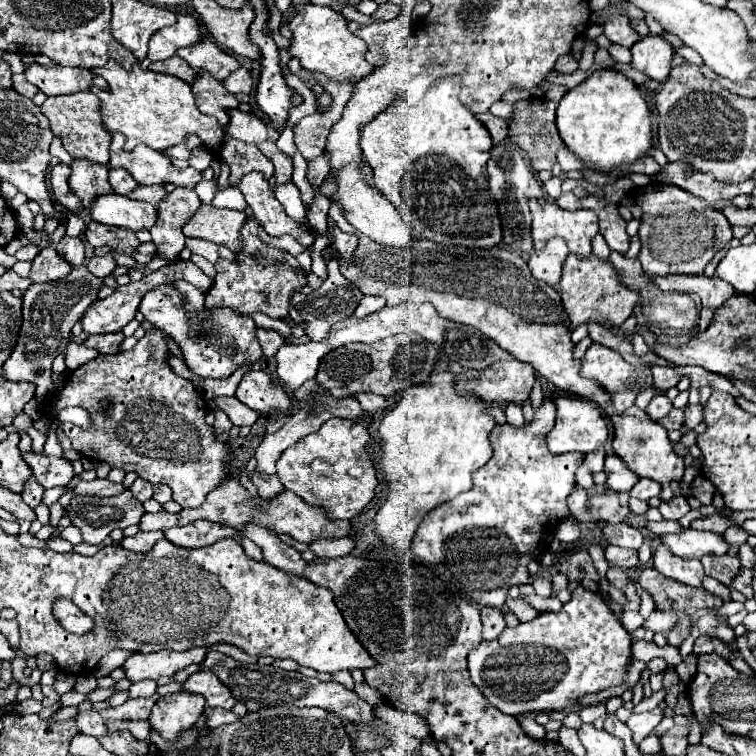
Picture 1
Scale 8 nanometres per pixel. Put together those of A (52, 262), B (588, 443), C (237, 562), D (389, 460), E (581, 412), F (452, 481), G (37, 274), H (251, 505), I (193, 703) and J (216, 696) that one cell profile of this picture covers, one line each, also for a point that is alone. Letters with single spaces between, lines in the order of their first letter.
A G
B E
C
D F
H
I
J

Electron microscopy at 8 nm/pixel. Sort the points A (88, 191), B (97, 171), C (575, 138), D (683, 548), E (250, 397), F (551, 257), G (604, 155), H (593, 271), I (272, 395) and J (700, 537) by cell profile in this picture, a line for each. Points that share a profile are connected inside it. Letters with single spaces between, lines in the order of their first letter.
A B
C G
D J
E I
F
H

